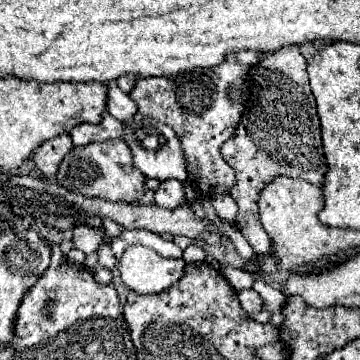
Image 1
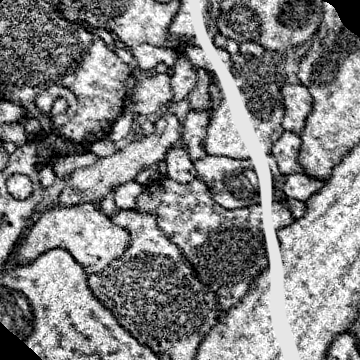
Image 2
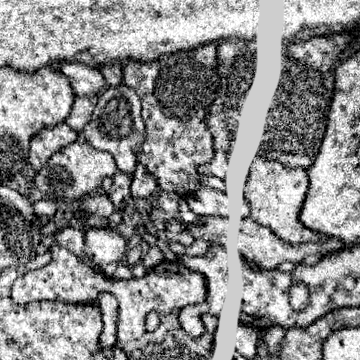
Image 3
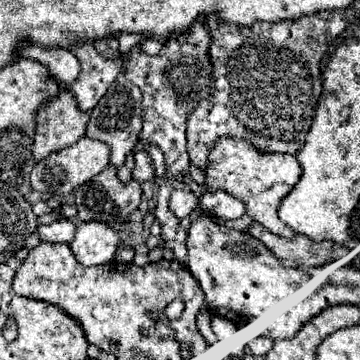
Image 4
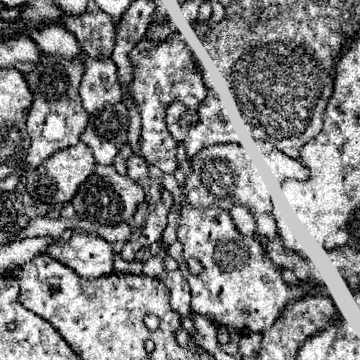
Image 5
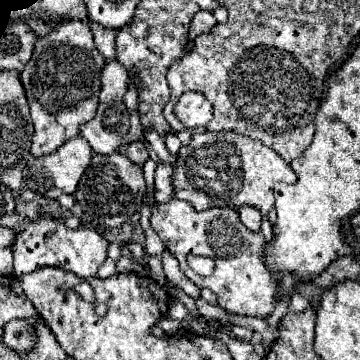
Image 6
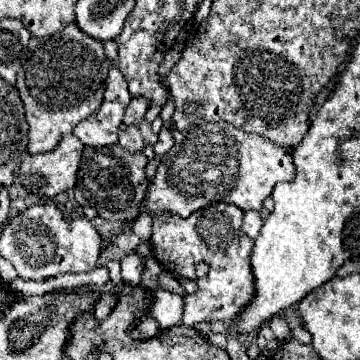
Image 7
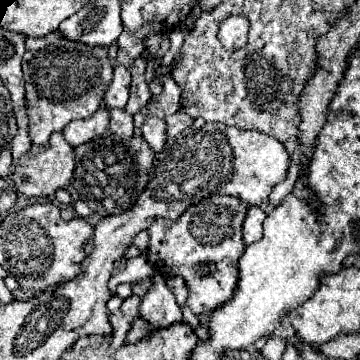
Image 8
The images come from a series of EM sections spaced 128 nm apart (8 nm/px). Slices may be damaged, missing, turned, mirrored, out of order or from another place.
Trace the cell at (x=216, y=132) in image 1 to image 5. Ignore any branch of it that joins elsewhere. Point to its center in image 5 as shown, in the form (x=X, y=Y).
(x=163, y=74)

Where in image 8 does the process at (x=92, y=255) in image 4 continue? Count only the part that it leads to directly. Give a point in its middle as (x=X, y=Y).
(x=36, y=245)

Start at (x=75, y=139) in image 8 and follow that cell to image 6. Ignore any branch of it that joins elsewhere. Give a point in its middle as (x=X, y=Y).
(x=106, y=132)

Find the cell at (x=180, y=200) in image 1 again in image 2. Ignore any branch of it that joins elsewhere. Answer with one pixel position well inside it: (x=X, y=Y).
(x=180, y=170)

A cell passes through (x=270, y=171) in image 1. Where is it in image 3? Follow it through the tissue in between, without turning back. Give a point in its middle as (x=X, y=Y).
(x=287, y=91)

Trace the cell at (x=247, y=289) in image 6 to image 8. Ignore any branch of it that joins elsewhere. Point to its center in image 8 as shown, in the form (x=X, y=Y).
(x=210, y=234)

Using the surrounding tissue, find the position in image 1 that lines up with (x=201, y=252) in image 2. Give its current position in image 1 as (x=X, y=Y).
(x=214, y=113)

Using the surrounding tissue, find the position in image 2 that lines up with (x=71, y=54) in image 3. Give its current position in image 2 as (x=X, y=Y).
(x=347, y=191)

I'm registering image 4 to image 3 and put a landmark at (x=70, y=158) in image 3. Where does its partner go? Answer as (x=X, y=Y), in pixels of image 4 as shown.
(x=74, y=154)

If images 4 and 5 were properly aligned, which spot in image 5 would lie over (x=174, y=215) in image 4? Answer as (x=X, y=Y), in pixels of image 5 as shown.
(x=177, y=225)

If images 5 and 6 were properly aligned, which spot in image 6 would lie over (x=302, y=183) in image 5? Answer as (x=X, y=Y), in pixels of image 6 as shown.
(x=298, y=186)

